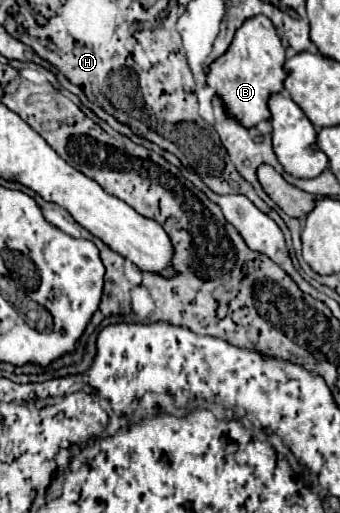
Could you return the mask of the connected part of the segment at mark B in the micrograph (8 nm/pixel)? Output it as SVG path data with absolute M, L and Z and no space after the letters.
M253 16L235 32L229 50L211 64L207 84L225 100L225 106L233 118L237 118L245 128L253 128L271 118L267 100L271 94L283 90L283 82L287 78L283 64L285 48L273 22L267 16Z

